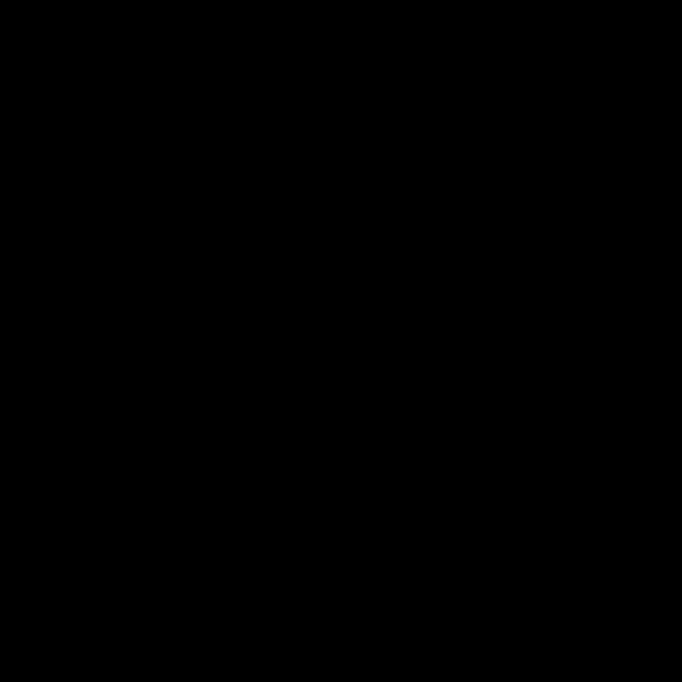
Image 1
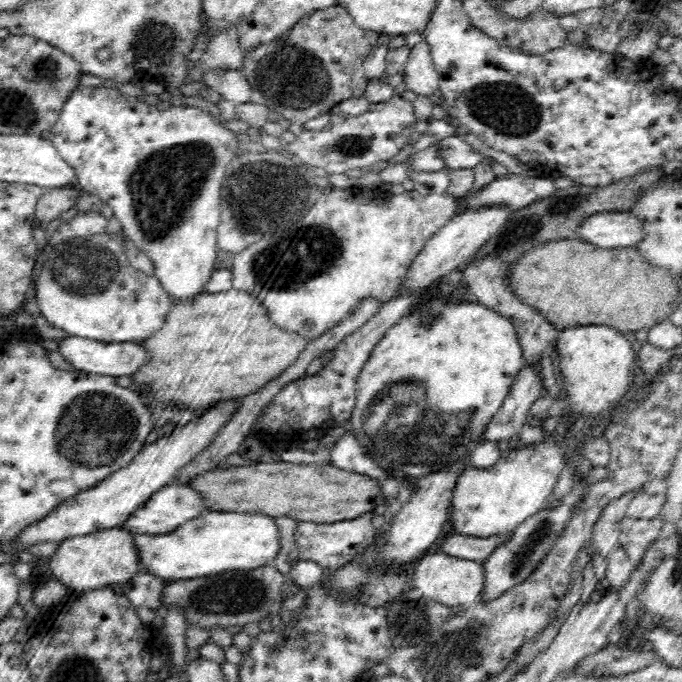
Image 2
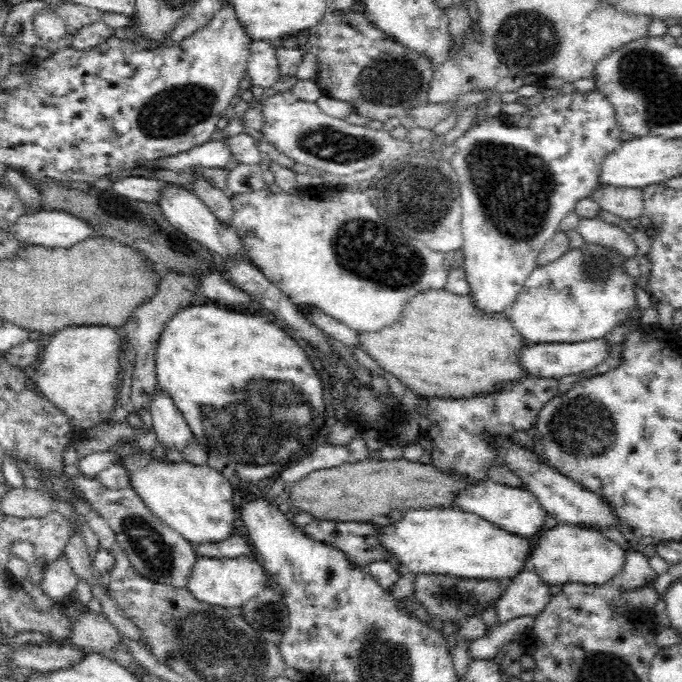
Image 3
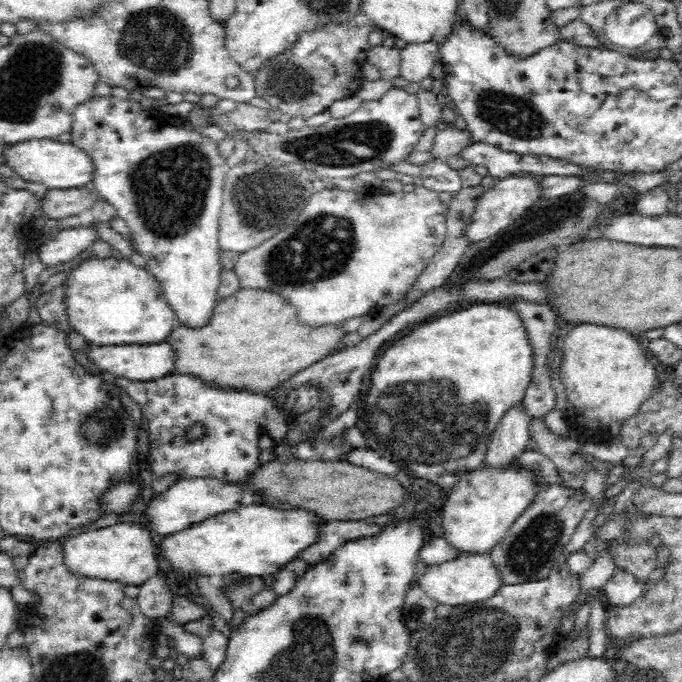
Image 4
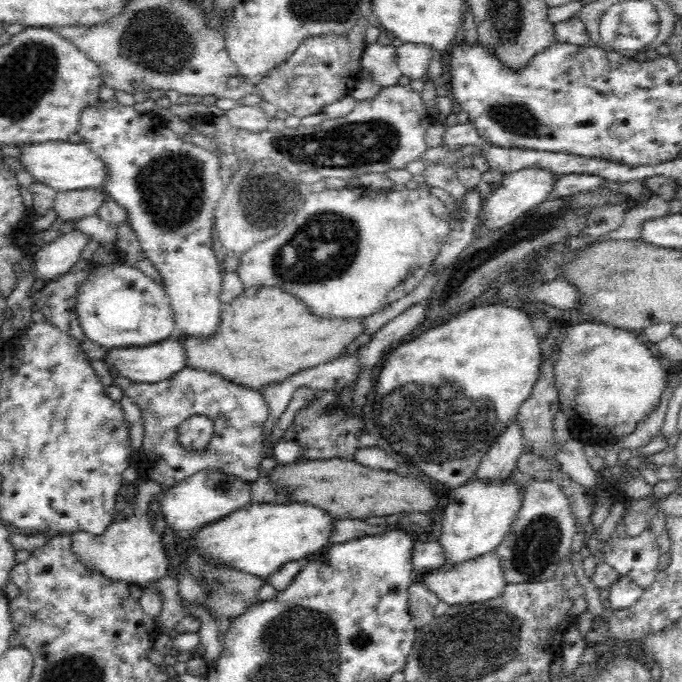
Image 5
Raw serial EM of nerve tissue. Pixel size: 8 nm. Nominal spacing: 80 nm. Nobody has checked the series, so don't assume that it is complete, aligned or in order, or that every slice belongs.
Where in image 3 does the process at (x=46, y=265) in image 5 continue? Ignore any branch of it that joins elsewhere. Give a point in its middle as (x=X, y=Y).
(x=592, y=230)

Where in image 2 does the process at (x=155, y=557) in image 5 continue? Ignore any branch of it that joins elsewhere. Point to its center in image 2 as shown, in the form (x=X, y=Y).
(x=110, y=557)

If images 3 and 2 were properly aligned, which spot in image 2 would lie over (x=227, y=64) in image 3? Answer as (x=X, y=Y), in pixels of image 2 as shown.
(x=454, y=64)

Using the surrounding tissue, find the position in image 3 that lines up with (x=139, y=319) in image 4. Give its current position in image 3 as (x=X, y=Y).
(x=542, y=319)

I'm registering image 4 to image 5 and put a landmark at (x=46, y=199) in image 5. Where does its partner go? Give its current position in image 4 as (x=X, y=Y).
(x=46, y=199)

